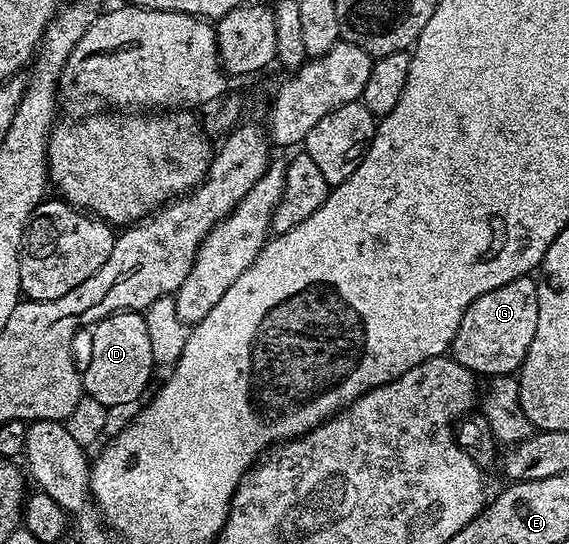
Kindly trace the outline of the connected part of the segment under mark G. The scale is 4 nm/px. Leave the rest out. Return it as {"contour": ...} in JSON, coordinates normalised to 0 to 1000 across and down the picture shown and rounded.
{"contour":[[[933,506],[912,507],[903,518],[889,518],[889,526],[875,526],[875,533],[833,548],[819,577],[812,577],[805,614],[798,614],[791,642],[794,660],[844,695],[912,686],[931,629],[938,629],[938,607],[946,607],[944,517],[935,513]]]}

